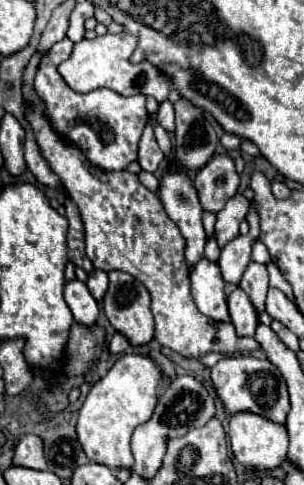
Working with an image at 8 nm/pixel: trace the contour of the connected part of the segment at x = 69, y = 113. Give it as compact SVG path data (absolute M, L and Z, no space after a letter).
M64 38L62 42L52 46L52 50L42 58L38 66L34 88L44 104L46 118L50 118L50 124L62 140L82 150L90 164L106 172L126 170L128 164L138 158L138 142L144 126L148 124L146 96L120 96L108 88L92 90L88 94L76 94L74 90L70 90L56 68L62 60L70 56L72 46L74 44L68 38Z

